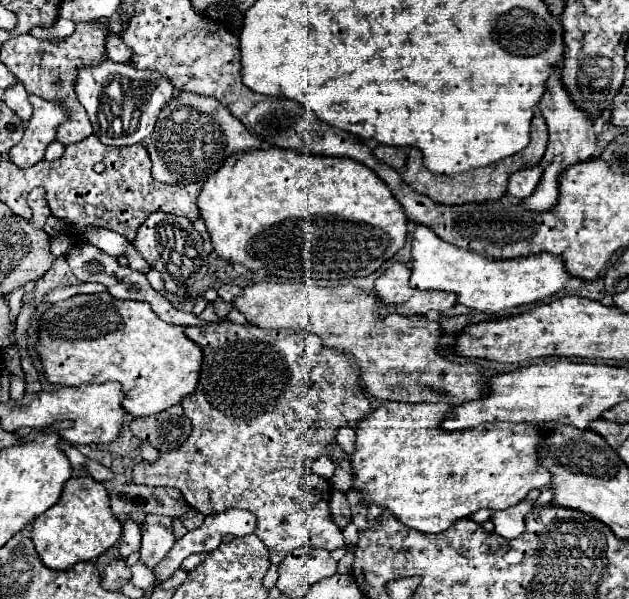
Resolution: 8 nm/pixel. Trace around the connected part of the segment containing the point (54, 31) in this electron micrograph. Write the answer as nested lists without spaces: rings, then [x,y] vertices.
[[[58,18],[49,28],[35,27],[29,34],[39,39],[66,38],[75,31],[76,24],[72,20]]]

